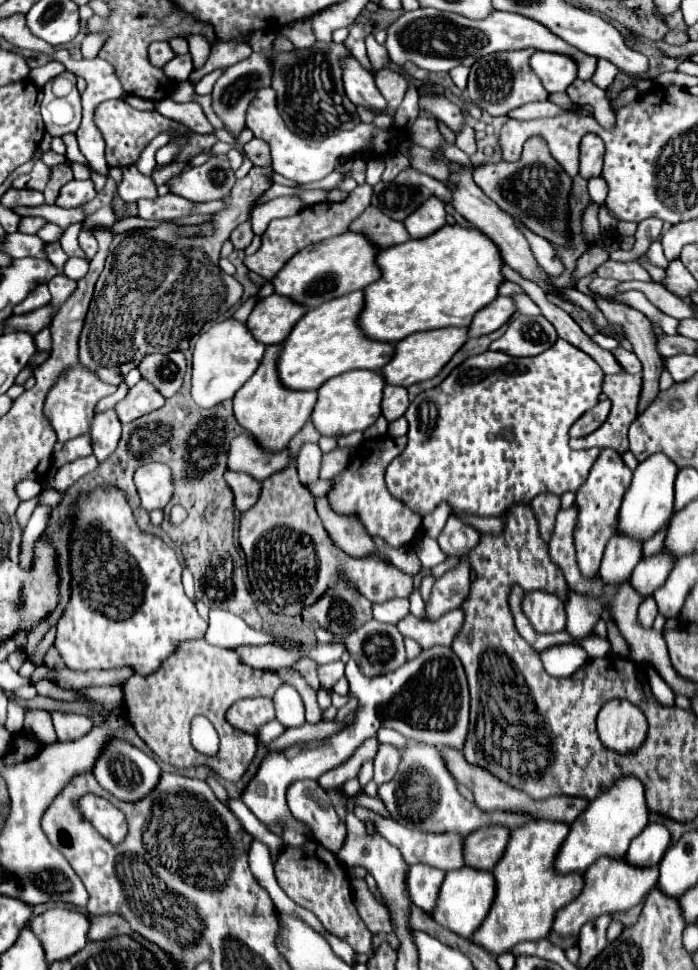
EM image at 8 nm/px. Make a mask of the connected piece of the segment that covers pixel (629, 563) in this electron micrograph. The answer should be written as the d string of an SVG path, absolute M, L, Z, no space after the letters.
M615 534L605 546L599 576L605 584L625 582L625 580L629 580L629 576L631 576L633 568L639 564L639 560L641 560L641 544Z

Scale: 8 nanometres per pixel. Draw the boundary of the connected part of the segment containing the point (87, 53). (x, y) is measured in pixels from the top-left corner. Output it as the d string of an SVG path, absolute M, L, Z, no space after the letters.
M89 34L89 36L83 40L83 44L81 44L81 54L83 54L83 58L85 58L85 60L97 58L97 52L99 52L101 44L103 44L103 38L101 38L99 34Z

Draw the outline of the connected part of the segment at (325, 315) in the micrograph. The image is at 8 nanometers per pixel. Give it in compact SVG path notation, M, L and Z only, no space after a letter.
M359 290L341 298L333 298L333 302L317 306L317 310L307 310L281 344L281 352L277 358L281 384L291 390L317 390L329 378L349 370L381 372L381 368L393 356L393 346L387 342L371 342L361 334L357 326L361 308L363 292Z

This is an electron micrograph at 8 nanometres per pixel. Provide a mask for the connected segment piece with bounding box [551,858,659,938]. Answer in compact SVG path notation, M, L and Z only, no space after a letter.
M599 858L589 870L583 872L585 886L581 894L569 902L565 908L557 910L555 922L551 926L551 932L561 936L561 938L575 938L581 932L581 926L601 914L617 914L633 908L643 900L643 896L657 884L659 878L659 868L649 866L649 868L637 868L629 866L625 860L613 860L613 858Z

